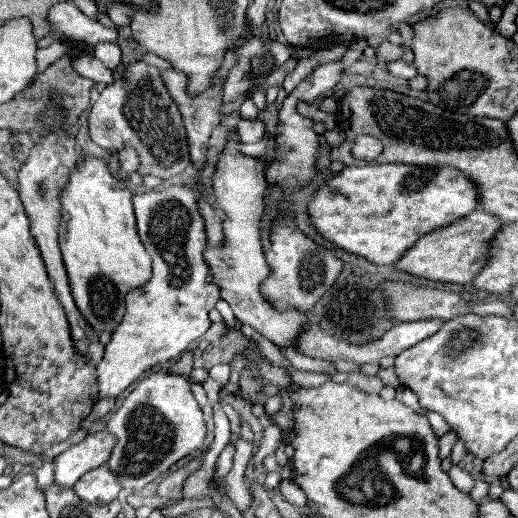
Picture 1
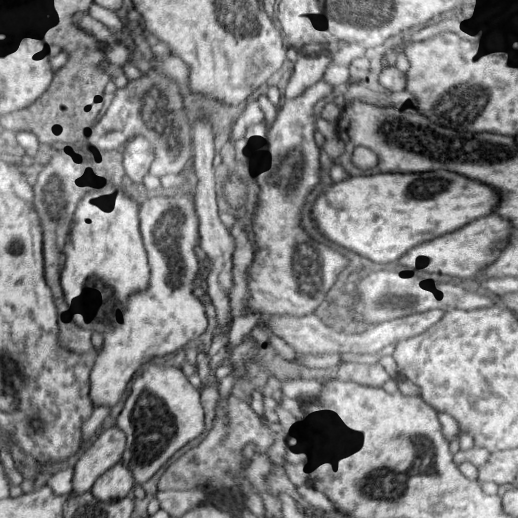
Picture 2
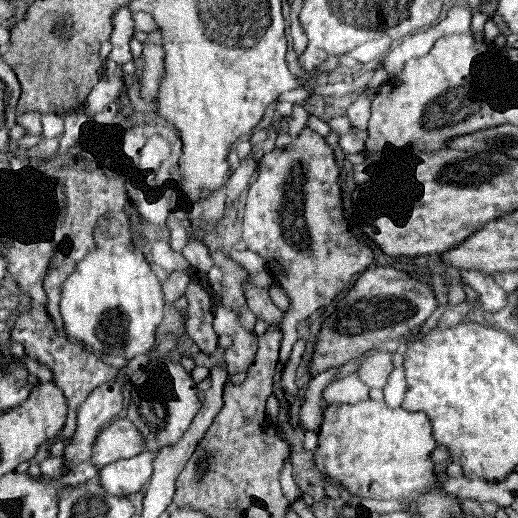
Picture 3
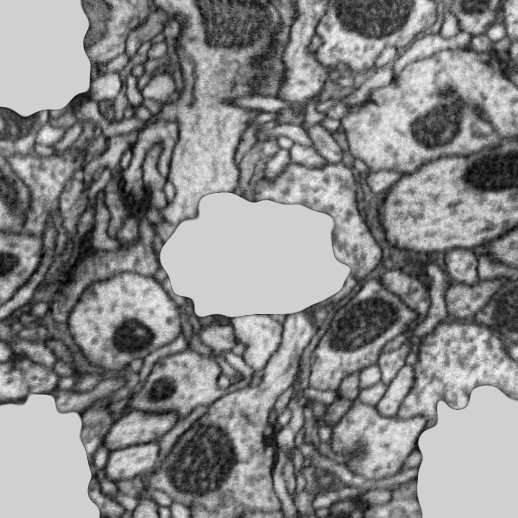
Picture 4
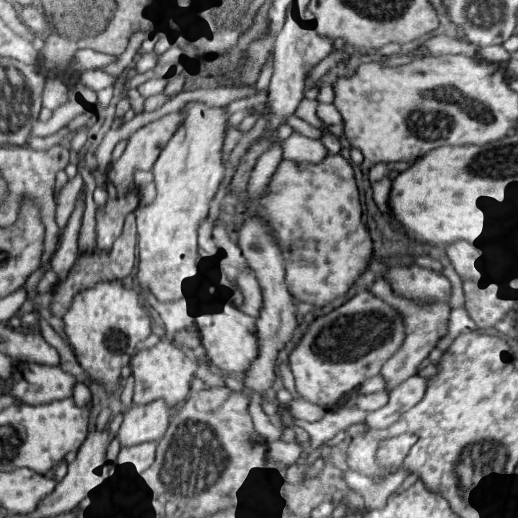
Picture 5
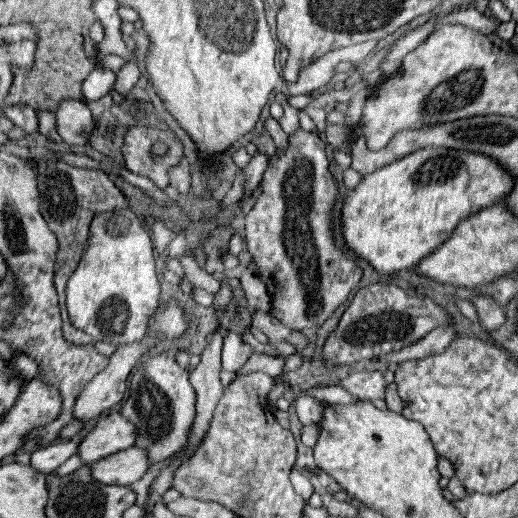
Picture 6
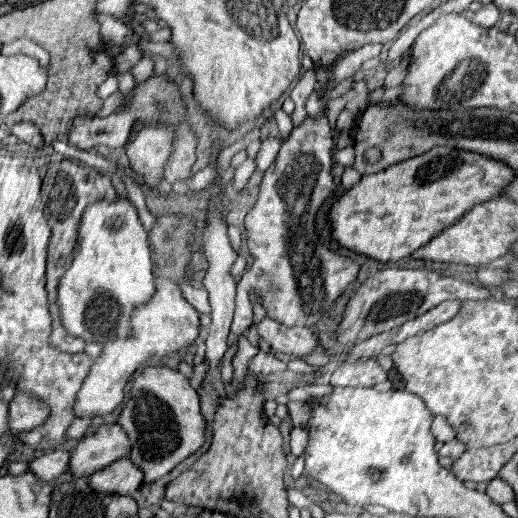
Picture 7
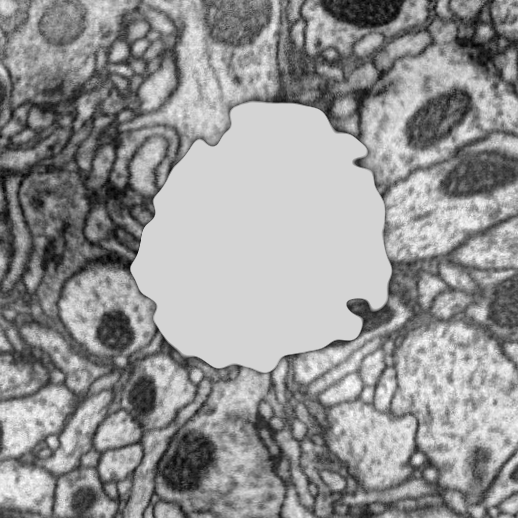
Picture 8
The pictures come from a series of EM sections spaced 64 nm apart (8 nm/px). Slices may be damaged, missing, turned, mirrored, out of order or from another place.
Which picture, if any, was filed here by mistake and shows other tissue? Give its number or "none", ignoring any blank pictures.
none

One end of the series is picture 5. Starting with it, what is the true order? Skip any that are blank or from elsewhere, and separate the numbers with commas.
5, 4, 8, 3, 6, 7, 2, 1

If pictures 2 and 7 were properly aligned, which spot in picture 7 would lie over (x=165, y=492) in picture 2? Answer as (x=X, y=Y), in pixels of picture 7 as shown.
(x=174, y=501)

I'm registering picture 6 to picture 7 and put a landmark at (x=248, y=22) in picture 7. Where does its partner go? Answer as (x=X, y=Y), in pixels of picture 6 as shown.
(x=223, y=36)

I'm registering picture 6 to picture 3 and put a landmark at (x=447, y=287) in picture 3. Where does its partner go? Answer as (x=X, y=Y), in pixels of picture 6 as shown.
(x=439, y=300)

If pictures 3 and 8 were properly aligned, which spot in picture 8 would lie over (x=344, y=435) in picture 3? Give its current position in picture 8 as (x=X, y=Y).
(x=345, y=434)

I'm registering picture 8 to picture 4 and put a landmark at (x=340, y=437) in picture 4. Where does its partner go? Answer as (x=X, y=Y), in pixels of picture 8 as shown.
(x=343, y=437)

